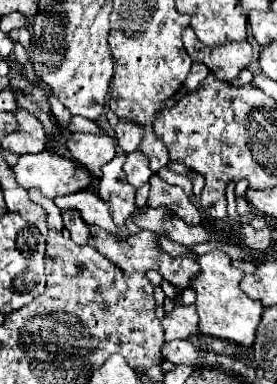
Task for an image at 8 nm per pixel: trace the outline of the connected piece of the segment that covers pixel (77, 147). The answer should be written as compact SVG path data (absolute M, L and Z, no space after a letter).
M72 134L66 146L70 156L94 178L100 178L100 168L116 156L114 140L108 134Z

